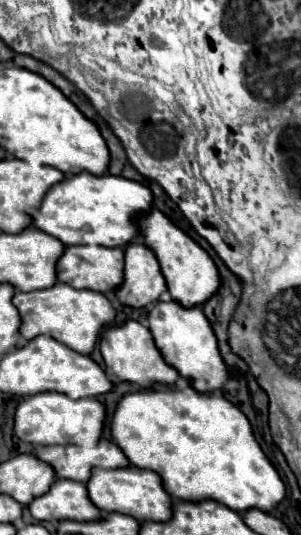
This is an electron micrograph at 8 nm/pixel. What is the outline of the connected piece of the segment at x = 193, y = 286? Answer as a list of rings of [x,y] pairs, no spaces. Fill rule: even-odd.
[[[152,209],[150,213],[142,215],[138,219],[138,225],[146,245],[156,253],[160,261],[172,299],[186,309],[202,307],[218,291],[220,285],[218,269],[210,259],[210,255],[196,241],[192,241],[184,231],[180,231],[168,217],[164,217],[158,209]]]

